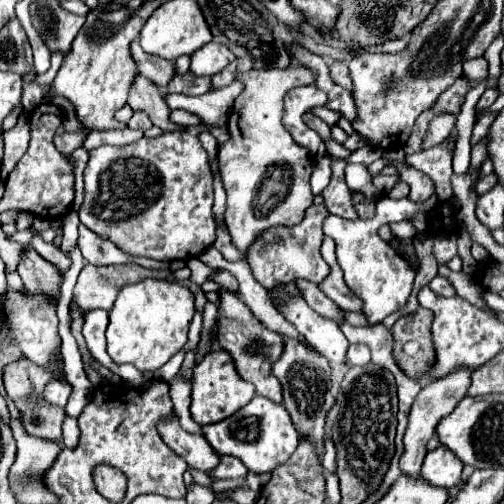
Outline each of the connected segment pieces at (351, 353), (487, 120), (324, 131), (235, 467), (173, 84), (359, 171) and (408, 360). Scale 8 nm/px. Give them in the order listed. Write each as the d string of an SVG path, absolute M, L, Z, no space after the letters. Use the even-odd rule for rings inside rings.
M351 344L347 350L347 367L365 364L365 362L369 362L369 348L365 344Z
M483 116L475 122L475 128L473 128L473 138L471 138L471 144L477 144L485 134L487 134L487 128L491 128L491 116Z
M305 112L305 114L303 114L303 122L305 122L311 130L315 130L315 132L321 136L323 142L329 142L329 140L331 140L331 128L329 128L321 118L317 118L315 114Z
M221 456L221 462L219 466L209 474L211 478L227 478L227 480L233 480L233 478L243 478L247 476L247 468L243 468L243 462L235 456Z
M191 72L179 74L169 82L167 90L189 94L189 96L201 96L205 92L211 92L211 77L197 77L193 76Z
M347 164L345 182L353 192L361 192L367 200L377 200L381 196L373 186L373 176L365 164Z
M419 308L411 316L399 318L393 328L393 358L405 376L419 380L435 362L435 346L431 340L433 314Z

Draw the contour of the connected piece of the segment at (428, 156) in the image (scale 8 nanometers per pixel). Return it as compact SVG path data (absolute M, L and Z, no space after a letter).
M449 136L441 144L425 150L405 156L407 164L413 164L417 170L425 172L433 184L435 184L435 194L439 200L447 200L453 190L449 184L449 178L453 174L451 170L451 158L453 158L453 148L455 148L455 138Z

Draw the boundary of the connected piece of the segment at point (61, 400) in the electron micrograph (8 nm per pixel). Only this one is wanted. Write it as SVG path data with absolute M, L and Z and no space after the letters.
M51 380L51 382L47 384L47 388L43 390L43 394L39 396L39 404L47 402L47 404L53 404L53 406L61 406L61 408L65 408L69 394L71 394L71 386L69 386L69 384Z

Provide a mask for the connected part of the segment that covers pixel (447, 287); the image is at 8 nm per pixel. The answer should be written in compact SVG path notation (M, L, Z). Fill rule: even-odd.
M435 276L435 278L431 280L429 288L431 288L435 294L439 294L439 296L445 296L445 298L449 298L449 296L455 296L455 288L451 286L451 282L449 282L449 280L445 280L445 278L441 278L441 276Z

